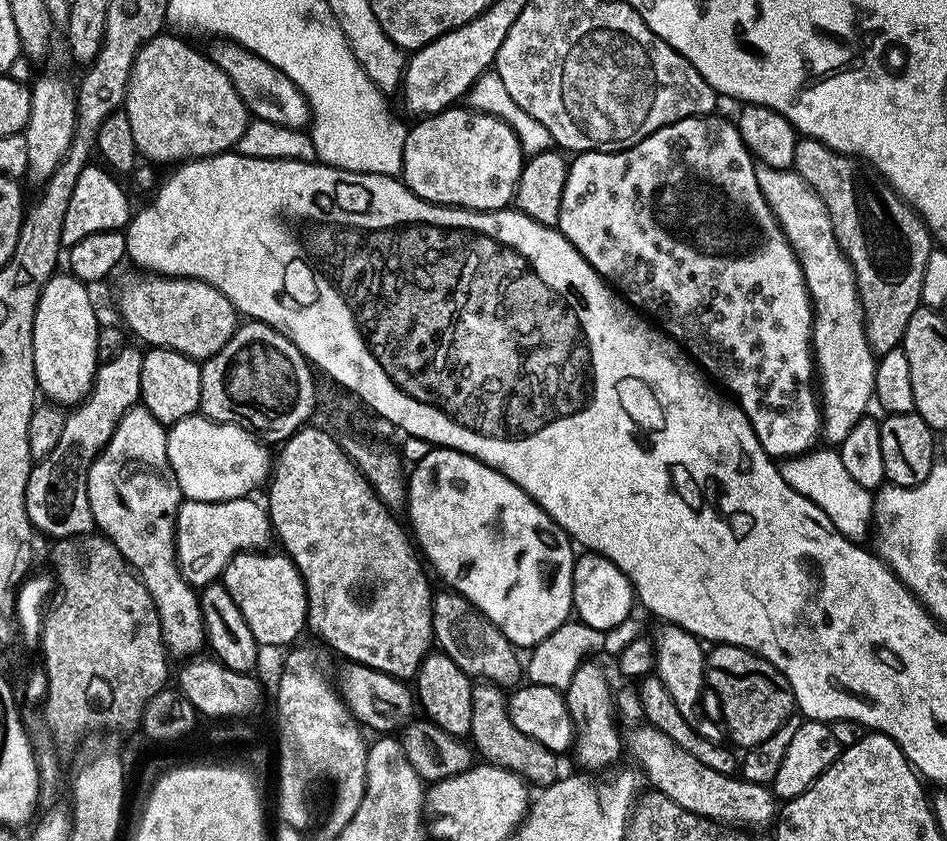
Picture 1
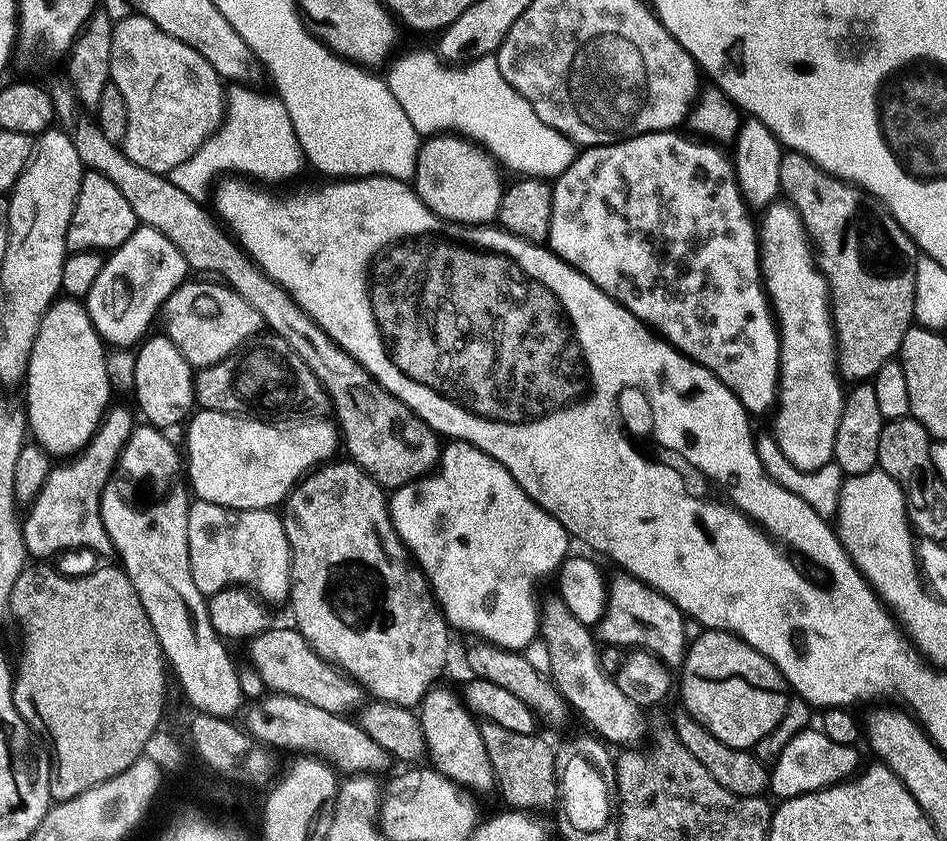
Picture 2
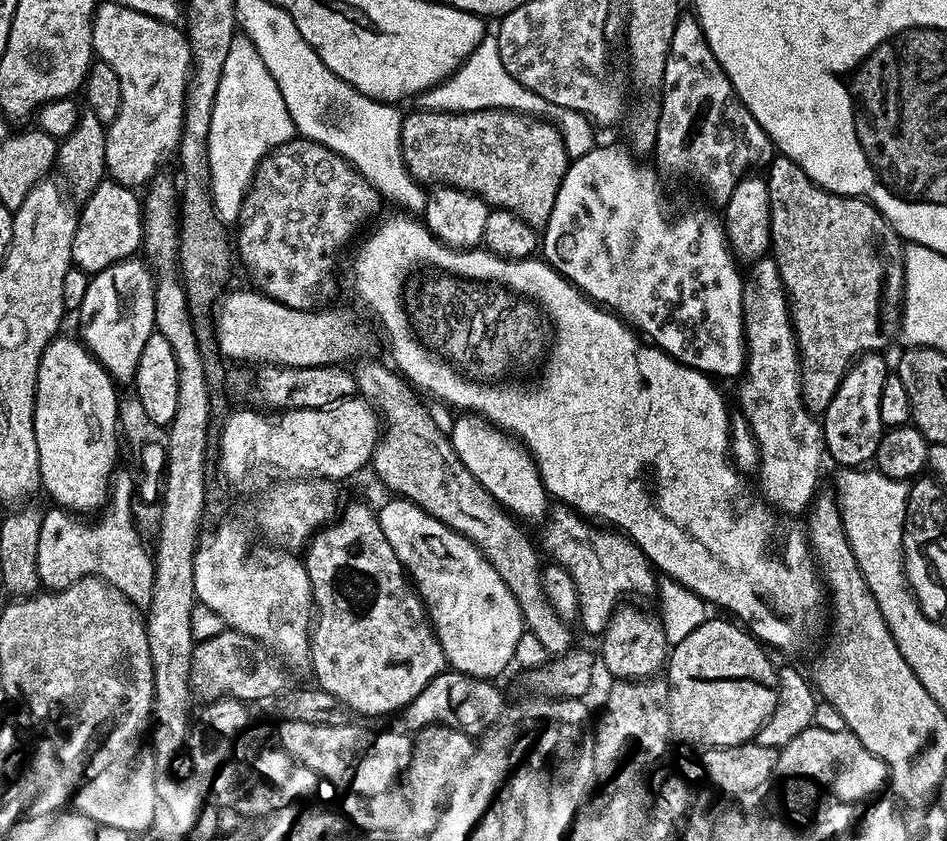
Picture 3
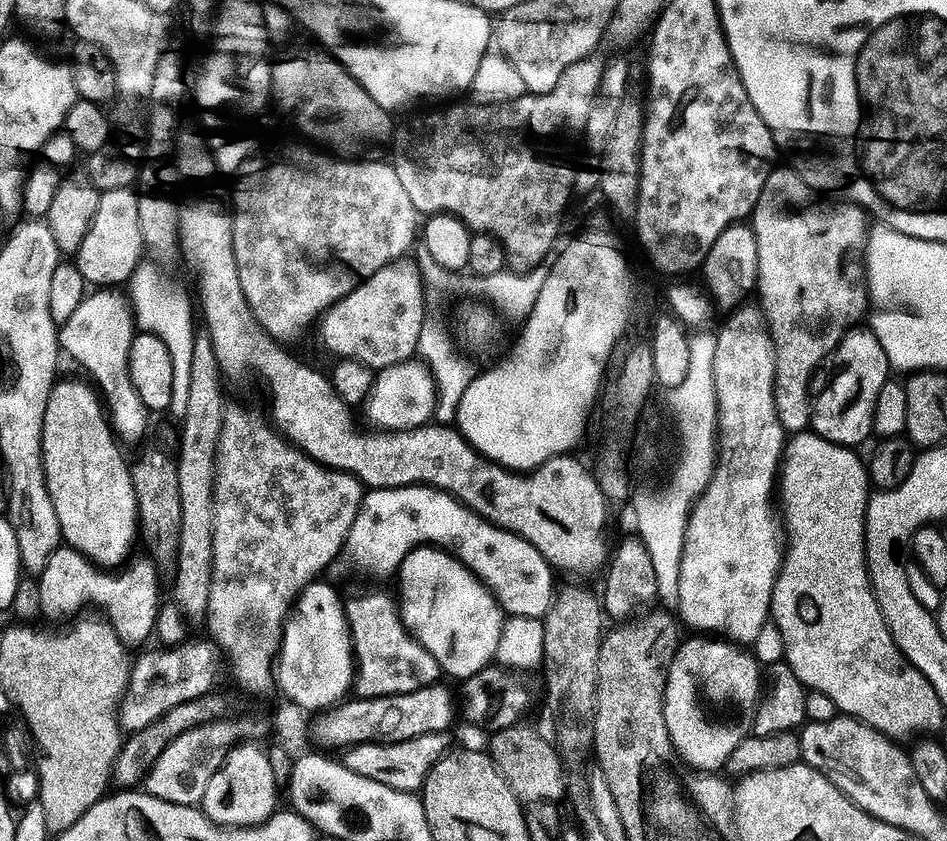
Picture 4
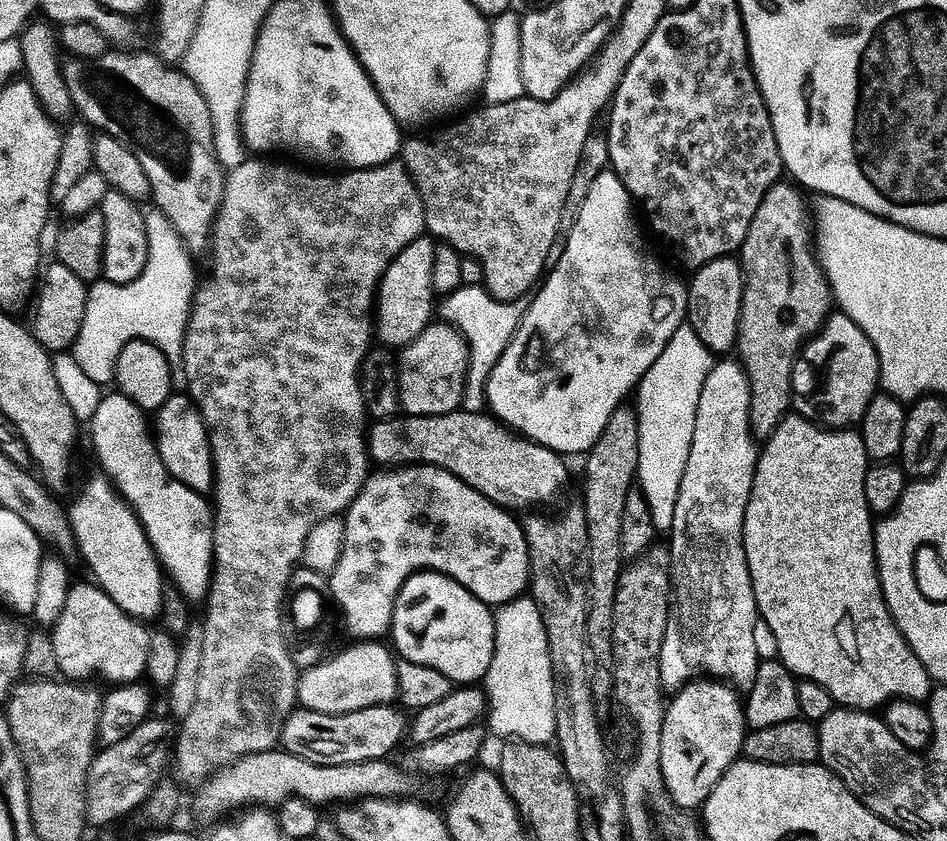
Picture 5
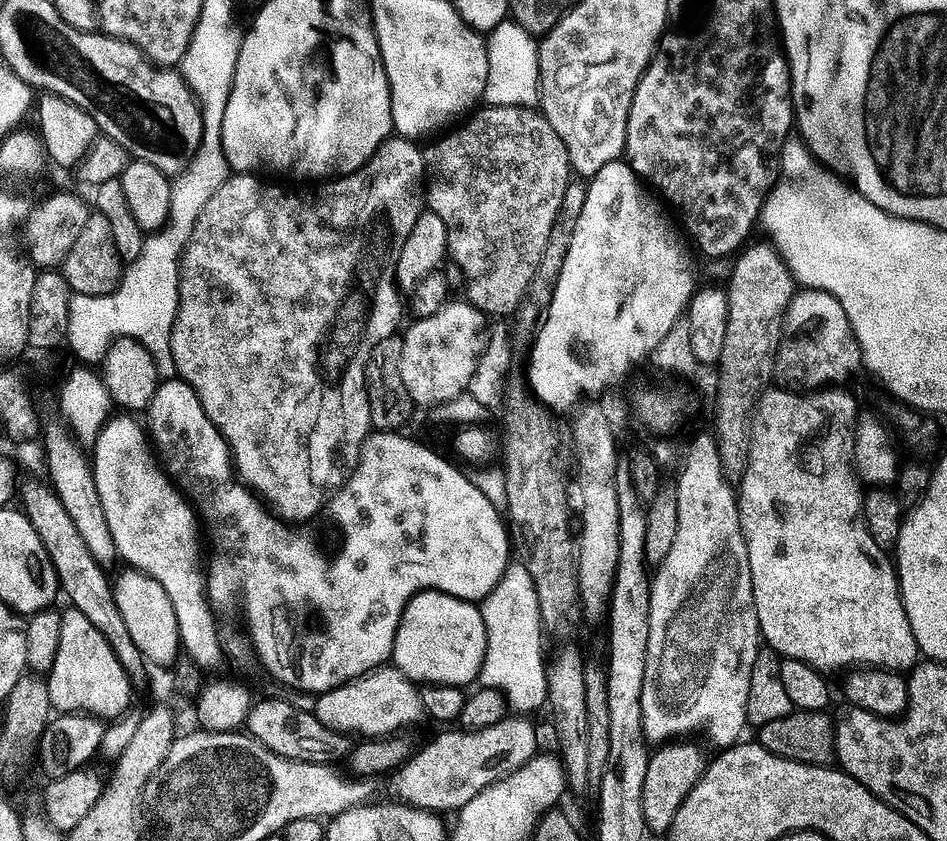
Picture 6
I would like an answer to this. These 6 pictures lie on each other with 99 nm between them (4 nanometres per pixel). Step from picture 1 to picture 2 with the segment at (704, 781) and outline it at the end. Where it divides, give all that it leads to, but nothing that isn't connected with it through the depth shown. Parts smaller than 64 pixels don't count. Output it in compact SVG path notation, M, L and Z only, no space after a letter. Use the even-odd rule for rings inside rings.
M552 594L548 601L546 599L543 601L540 636L550 650L551 679L558 691L568 699L571 711L580 712L581 718L593 728L591 731L609 745L639 745L636 743L642 741L648 732L648 724L644 721L645 709L626 698L616 685L615 679L604 672L601 660L602 648L593 629L587 624L578 622L570 606L558 594Z

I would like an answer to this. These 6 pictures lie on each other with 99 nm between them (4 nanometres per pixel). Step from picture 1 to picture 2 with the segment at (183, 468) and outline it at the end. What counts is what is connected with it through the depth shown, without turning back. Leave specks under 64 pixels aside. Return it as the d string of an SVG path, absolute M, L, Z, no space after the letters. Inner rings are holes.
M200 410L191 417L187 428L186 480L195 499L235 512L270 512L279 509L304 477L335 461L336 451L342 448L340 429L328 418L312 418L307 422L265 422L249 420L247 416Z

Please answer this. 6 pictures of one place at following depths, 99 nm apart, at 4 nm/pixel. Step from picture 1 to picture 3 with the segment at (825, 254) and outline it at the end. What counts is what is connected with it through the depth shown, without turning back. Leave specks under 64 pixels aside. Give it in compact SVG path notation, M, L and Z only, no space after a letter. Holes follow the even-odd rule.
M762 259L751 265L749 272L752 273L747 273L744 281L744 335L748 346L748 363L742 380L744 385L740 388L740 408L752 427L750 436L756 440L760 450L759 491L777 513L789 512L792 516L800 516L805 511L805 515L817 499L820 467L824 460L826 464L824 429L821 421L804 405L804 395L800 389L800 353L796 343L796 329L792 327L790 301L780 280L775 259Z

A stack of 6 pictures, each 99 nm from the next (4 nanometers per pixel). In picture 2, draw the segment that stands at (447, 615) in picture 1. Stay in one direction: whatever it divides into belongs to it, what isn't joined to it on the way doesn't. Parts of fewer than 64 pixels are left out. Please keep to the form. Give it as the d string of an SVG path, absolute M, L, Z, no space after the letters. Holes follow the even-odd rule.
M473 643L468 652L468 668L473 677L494 682L494 686L502 686L502 690L510 690L514 698L526 702L541 721L544 720L552 728L560 728L570 717L568 699L556 688L555 683L545 673L530 666L527 658L519 652L507 652L505 648L495 648L492 644Z

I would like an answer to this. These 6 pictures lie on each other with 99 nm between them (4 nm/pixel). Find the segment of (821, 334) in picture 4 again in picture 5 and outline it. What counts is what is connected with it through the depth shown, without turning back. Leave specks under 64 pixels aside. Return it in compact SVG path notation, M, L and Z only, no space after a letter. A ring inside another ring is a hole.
M781 182L762 198L762 206L758 206L758 214L754 214L754 222L750 222L750 230L746 234L746 242L738 253L740 265L744 267L744 297L742 298L742 314L740 315L740 339L738 341L739 363L744 366L748 376L752 398L750 402L750 418L752 431L757 437L767 438L789 415L792 404L792 375L796 372L796 360L801 359L802 349L834 312L834 297L828 279L820 268L817 249L814 244L814 220L810 215L810 204L804 201L805 193L795 183ZM795 240L800 243L804 253L796 260Z

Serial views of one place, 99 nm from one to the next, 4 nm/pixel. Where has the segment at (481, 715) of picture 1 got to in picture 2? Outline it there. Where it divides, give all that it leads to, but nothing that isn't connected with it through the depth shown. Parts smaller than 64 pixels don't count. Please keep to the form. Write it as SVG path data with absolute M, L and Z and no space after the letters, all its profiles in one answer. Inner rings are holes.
M485 723L481 727L482 742L486 742L486 754L494 766L498 792L504 795L509 809L529 814L543 814L557 807L561 793L558 779L557 749L551 748L539 735L514 734L497 724Z

